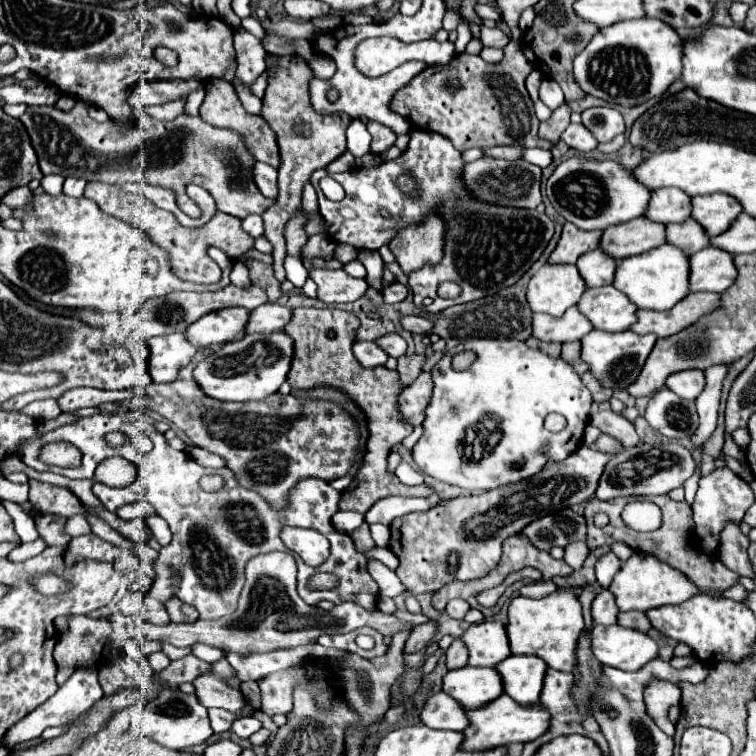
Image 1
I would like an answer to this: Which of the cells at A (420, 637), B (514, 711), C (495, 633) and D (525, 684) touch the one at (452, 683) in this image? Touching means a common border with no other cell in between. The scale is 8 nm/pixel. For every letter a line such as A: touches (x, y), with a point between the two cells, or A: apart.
A: apart
B: touches (485, 704)
C: touches (480, 666)
D: touches (500, 678)

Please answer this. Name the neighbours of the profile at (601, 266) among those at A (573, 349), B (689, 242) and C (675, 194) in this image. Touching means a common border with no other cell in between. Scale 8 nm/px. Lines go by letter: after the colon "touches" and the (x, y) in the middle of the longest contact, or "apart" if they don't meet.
A: apart
B: apart
C: apart

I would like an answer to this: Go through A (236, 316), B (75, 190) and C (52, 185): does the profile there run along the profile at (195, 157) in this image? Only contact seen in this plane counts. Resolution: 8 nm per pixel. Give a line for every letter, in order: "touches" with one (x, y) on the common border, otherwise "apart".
A: apart
B: touches (79, 177)
C: touches (55, 173)

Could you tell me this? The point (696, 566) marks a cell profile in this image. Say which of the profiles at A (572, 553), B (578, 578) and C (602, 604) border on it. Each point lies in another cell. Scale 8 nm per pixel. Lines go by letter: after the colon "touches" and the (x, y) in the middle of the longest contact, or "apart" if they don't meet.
A: touches (587, 545)
B: touches (601, 545)
C: apart

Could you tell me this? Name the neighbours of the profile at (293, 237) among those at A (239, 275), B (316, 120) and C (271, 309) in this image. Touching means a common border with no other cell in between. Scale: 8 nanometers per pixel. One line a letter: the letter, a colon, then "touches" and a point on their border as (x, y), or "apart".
A: apart
B: touches (284, 232)
C: apart

